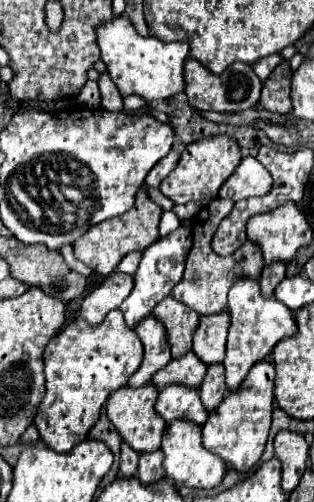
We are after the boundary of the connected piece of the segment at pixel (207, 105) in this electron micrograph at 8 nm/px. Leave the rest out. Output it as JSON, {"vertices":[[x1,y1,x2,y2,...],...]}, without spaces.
{"vertices":[[189,58,185,64,185,84,187,84,185,94,189,98,189,104,201,112,205,112,205,110,241,112,241,110,253,108,259,102,261,88,263,88,263,82,259,80,259,76,253,72,253,68,249,64,235,62,223,72,223,76,215,76,207,68,203,68,203,64,195,62,193,58]]}

